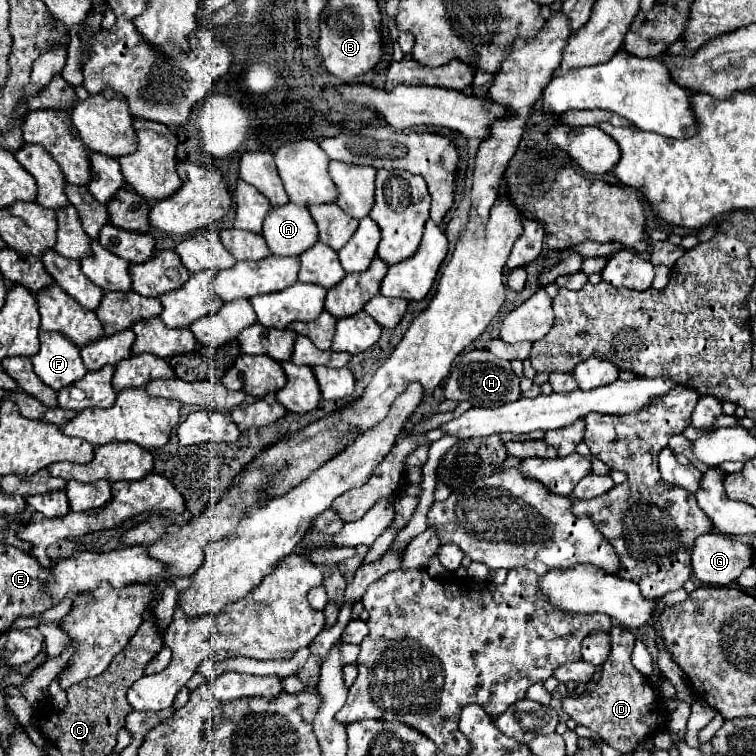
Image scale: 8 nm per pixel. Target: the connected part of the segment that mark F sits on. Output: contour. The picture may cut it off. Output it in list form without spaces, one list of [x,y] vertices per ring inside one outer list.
[[[41,331],[39,341],[41,349],[31,357],[31,363],[45,385],[49,385],[53,391],[59,391],[85,377],[87,369],[81,361],[79,347],[67,337],[61,337],[61,333]]]

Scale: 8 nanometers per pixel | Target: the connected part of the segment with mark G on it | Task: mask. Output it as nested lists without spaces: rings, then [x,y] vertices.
[[[705,533],[697,537],[691,555],[693,575],[705,585],[731,585],[751,565],[749,545],[727,535]]]

